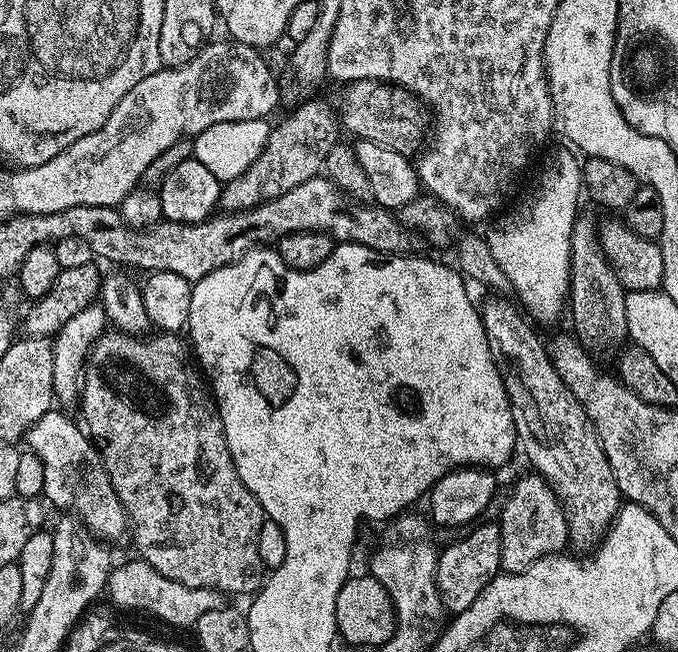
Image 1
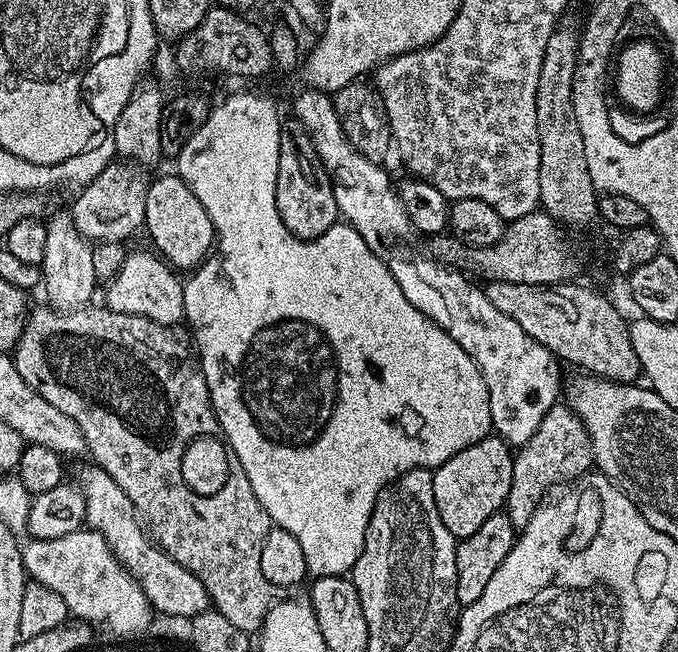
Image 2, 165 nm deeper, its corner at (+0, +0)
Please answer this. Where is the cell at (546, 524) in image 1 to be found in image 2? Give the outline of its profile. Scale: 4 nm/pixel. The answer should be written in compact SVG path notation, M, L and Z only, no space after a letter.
M557 402L550 406L546 418L542 418L538 430L534 430L530 442L519 445L512 458L510 494L506 505L512 525L517 530L524 528L526 522L530 522L536 505L541 504L550 490L583 476L593 464L592 439L586 426L567 403Z

